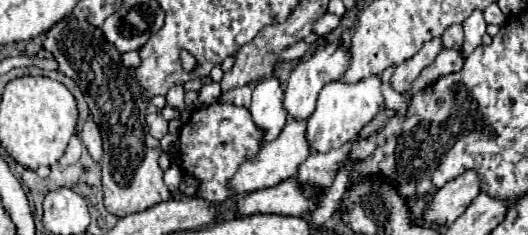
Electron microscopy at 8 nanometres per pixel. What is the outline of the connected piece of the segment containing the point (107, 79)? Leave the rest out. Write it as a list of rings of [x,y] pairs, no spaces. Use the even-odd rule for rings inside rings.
[[[68,16],[56,22],[42,36],[42,46],[54,54],[60,64],[60,72],[70,76],[80,86],[92,118],[102,130],[104,156],[100,164],[106,210],[118,218],[124,218],[158,202],[172,200],[172,194],[162,180],[162,168],[158,166],[158,158],[162,154],[160,142],[148,134],[144,122],[146,100],[142,88],[134,72],[122,66],[120,52],[106,42],[100,28]]]

